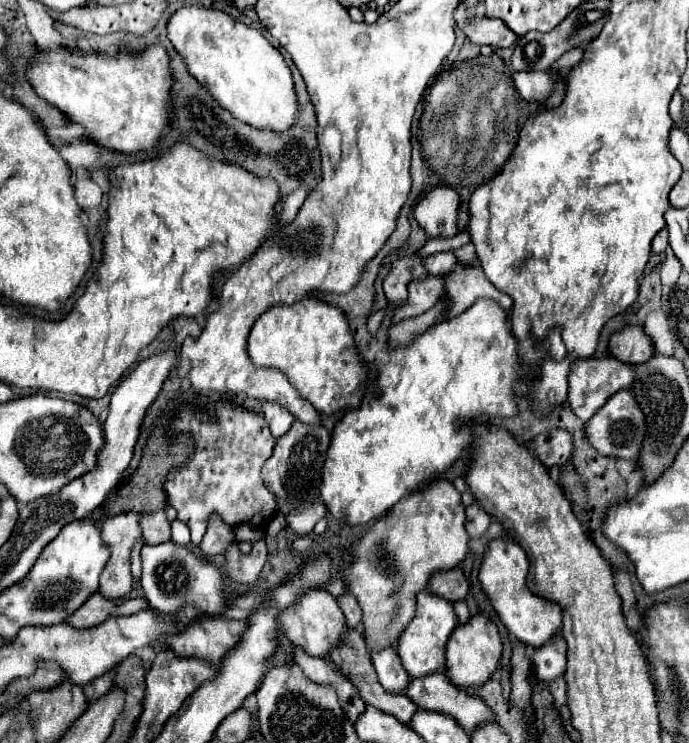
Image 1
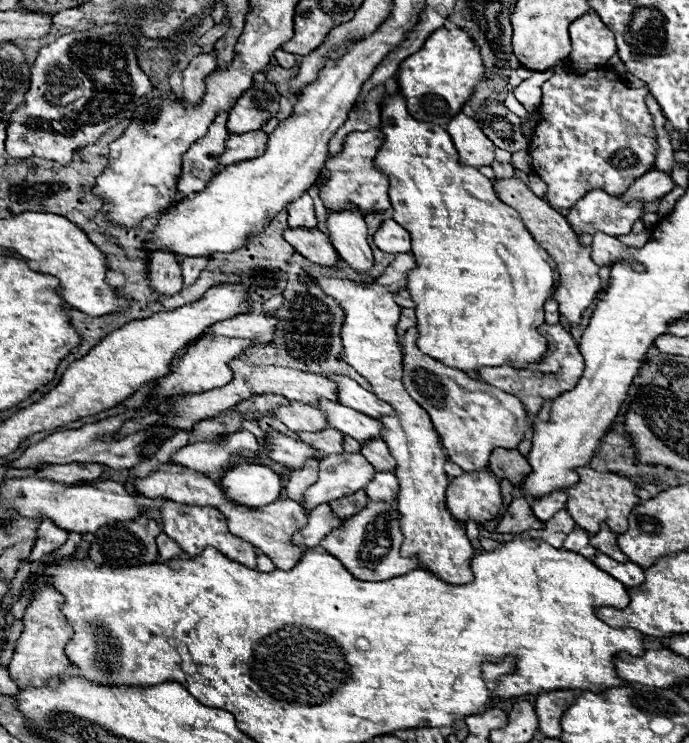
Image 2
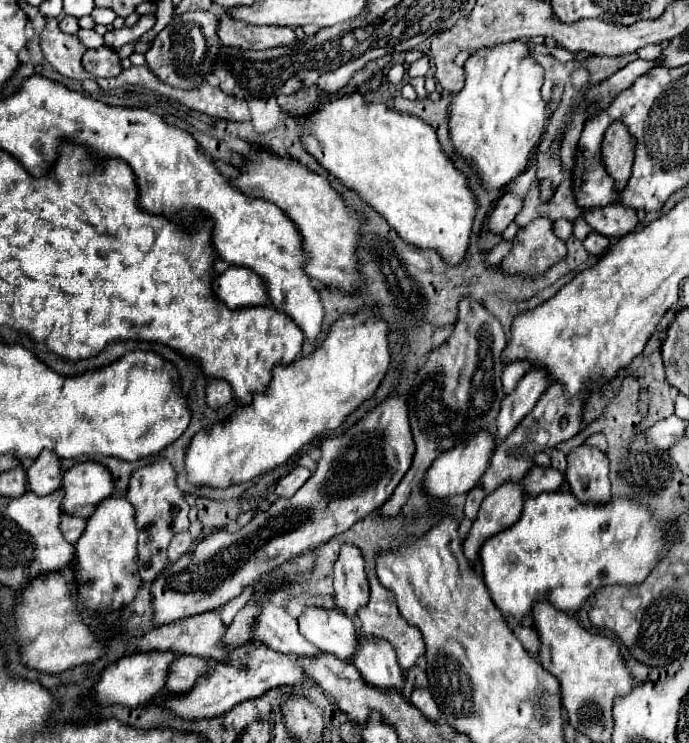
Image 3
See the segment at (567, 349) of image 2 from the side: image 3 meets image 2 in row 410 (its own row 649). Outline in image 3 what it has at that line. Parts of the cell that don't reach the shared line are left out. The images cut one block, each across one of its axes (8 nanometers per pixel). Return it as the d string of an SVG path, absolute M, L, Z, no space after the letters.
M516 626L516 628L514 628L514 634L516 634L516 638L522 642L522 646L524 646L530 654L538 654L538 650L540 650L540 640L538 640L538 634L536 634L534 628Z

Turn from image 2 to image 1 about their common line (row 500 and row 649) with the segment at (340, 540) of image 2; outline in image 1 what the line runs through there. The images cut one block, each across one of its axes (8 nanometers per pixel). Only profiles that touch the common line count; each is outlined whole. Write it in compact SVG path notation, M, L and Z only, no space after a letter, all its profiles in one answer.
M438 480L430 484L424 492L414 492L410 498L404 498L394 506L394 510L372 524L372 528L352 544L350 548L350 566L342 570L342 578L350 594L356 596L362 608L362 636L368 644L368 650L396 648L400 634L408 626L410 618L416 614L416 594L428 586L428 580L434 572L452 570L458 566L468 552L468 532L464 528L466 506L460 500L460 494L448 480Z

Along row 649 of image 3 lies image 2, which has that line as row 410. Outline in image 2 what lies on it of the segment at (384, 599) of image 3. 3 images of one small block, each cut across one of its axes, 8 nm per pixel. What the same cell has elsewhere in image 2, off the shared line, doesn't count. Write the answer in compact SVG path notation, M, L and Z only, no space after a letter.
M398 254L394 258L394 262L390 262L382 276L378 276L372 284L358 284L354 280L344 280L344 278L326 278L326 276L316 276L314 282L328 294L332 296L340 308L344 310L344 324L342 324L342 344L344 344L344 352L342 352L342 360L346 364L350 364L360 376L364 376L370 384L372 384L372 392L388 402L396 414L392 416L380 416L378 420L382 422L382 440L388 444L390 454L394 456L396 464L396 478L400 484L400 492L398 492L398 512L402 514L402 534L404 534L404 542L402 542L402 556L418 556L422 568L430 570L432 574L436 574L438 578L442 578L444 582L450 584L468 584L472 580L472 572L470 572L470 558L474 556L474 548L466 536L466 528L460 520L454 520L454 516L448 512L446 508L446 488L448 488L448 476L444 472L444 464L446 464L446 454L438 442L438 434L434 432L432 424L430 424L430 416L424 408L420 408L410 394L404 390L402 386L402 350L398 344L398 336L396 336L396 324L398 324L398 316L400 316L400 306L394 304L394 288L404 288L406 286L406 272L416 268L416 262L412 258L412 254Z

